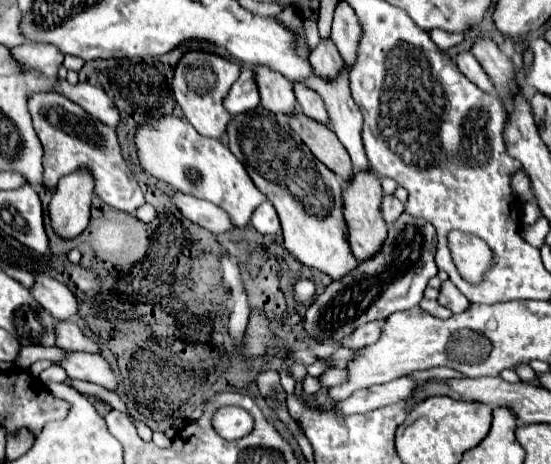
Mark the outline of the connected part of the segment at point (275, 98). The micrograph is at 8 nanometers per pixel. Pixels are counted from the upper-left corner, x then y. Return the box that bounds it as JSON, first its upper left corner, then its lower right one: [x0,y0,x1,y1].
[252,66,298,114]

